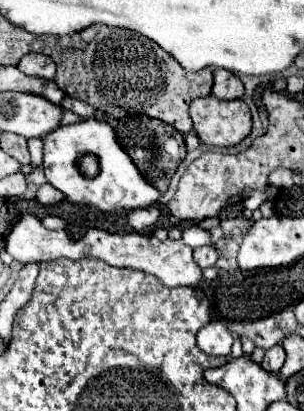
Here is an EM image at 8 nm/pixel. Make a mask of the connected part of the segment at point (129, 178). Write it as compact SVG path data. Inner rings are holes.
M85 119L71 125L57 127L49 135L43 137L43 171L47 181L59 189L71 203L89 205L103 213L113 211L133 211L141 207L151 207L157 203L159 191L145 181L141 173L137 173L131 157L121 149L115 141L115 133L109 123L97 119ZM85 153L93 153L99 157L101 173L95 179L87 179L77 169L77 159Z

